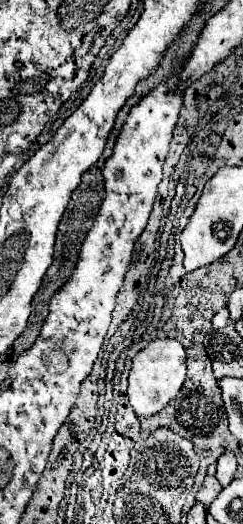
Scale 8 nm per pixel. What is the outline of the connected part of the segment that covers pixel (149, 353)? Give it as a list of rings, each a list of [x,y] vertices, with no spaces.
[[[154,339],[136,353],[132,359],[132,369],[128,375],[128,399],[136,415],[154,415],[162,411],[180,391],[186,379],[186,351],[176,339]]]

